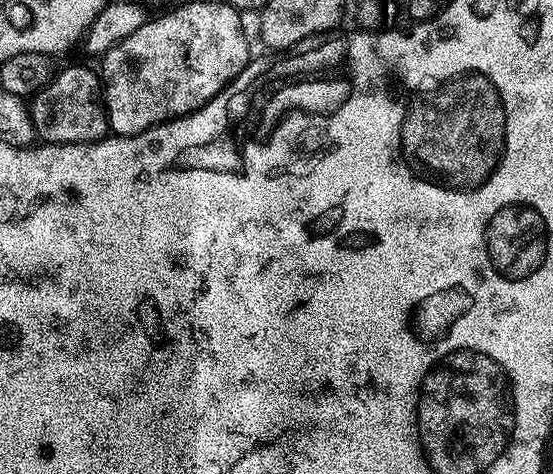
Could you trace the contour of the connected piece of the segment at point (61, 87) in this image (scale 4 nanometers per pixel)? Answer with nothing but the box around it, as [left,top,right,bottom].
[31,64,109,144]

